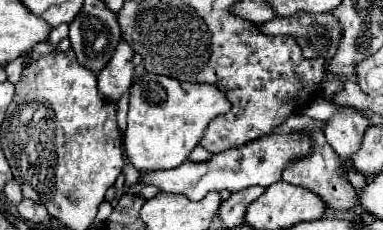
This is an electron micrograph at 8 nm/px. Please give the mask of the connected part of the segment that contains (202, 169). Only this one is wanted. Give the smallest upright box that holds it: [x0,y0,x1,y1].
[140,132,312,200]

